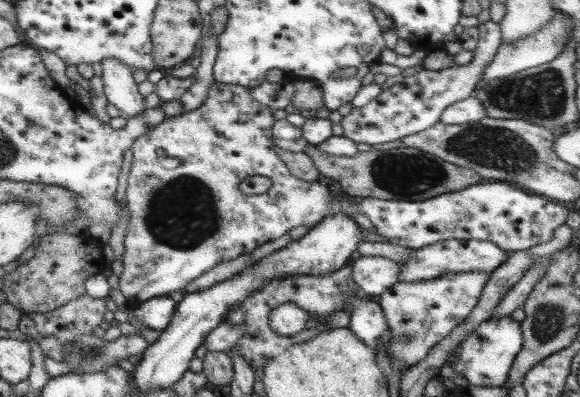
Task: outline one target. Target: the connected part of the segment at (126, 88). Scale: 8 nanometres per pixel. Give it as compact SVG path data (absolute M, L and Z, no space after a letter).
M106 57L101 63L101 80L106 101L114 105L126 119L144 110L144 97L136 90L132 67Z

